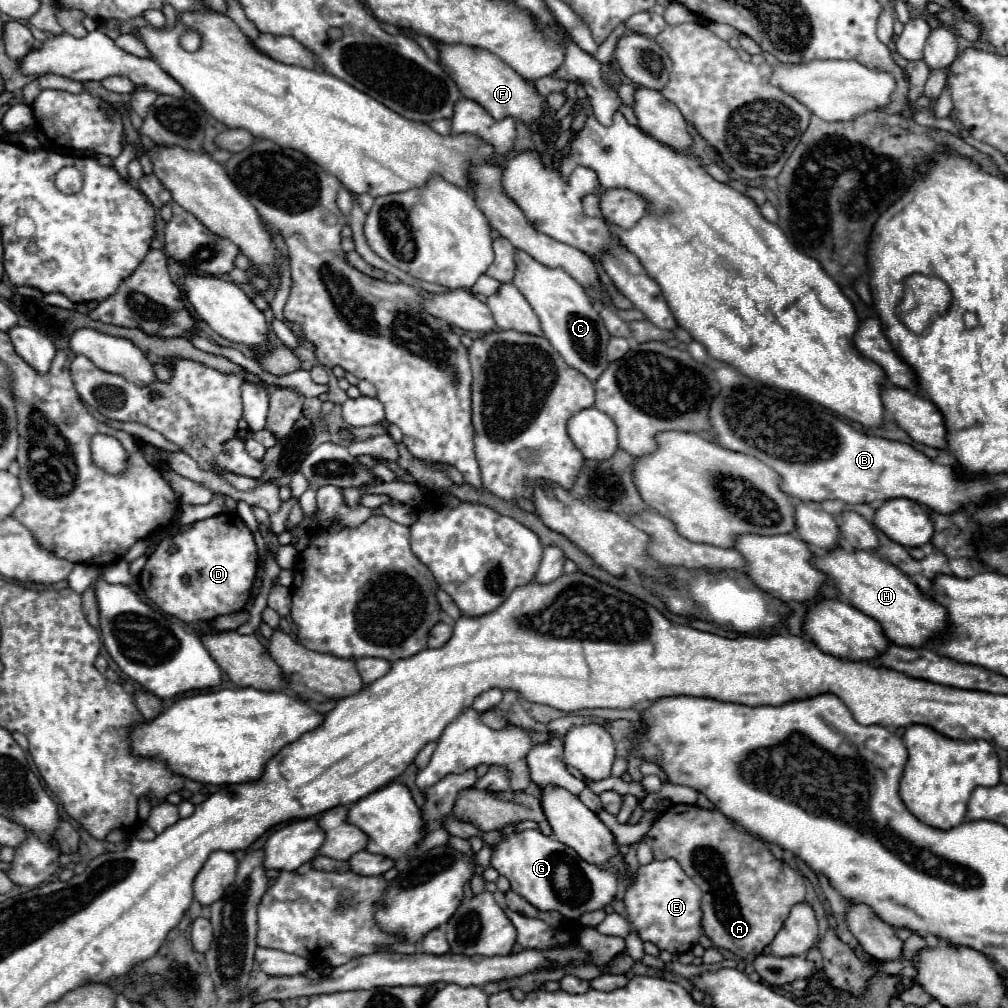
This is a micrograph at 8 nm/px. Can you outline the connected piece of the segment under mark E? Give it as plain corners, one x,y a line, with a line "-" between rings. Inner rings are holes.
674,859
652,861
642,865
628,885
624,903
628,917
618,913
606,915
606,919
596,927
602,935
626,937
630,929
636,929
642,941
652,941
658,949
666,949
672,955
680,955
690,951
694,943
698,943
702,935
700,927
700,897
702,891
684,875
682,867

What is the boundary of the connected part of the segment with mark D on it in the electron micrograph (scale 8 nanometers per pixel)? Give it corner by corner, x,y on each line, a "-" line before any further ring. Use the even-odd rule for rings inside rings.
220,513
162,539
148,557
138,579
148,603
182,623
192,625
242,611
248,603
256,569
258,549
252,531
238,515
-
170,545
178,545
180,551
168,553
-
186,576
188,581
184,581

